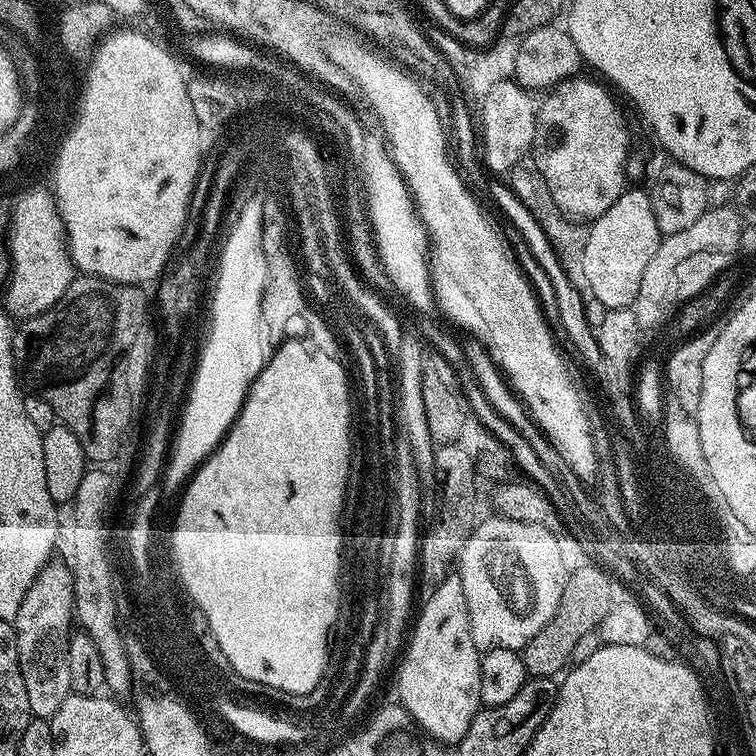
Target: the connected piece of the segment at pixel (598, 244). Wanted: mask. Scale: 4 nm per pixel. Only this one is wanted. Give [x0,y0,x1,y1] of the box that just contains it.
[586,186,662,309]

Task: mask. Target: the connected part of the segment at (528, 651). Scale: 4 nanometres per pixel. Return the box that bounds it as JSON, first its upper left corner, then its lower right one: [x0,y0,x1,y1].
[522,562,614,678]

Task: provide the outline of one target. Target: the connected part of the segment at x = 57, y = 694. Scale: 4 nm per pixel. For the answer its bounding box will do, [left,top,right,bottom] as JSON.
[14,565,74,718]

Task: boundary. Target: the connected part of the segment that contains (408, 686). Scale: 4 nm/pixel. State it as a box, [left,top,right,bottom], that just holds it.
[400,575,482,746]

